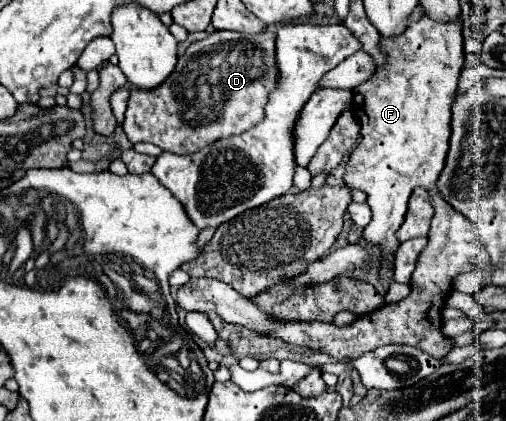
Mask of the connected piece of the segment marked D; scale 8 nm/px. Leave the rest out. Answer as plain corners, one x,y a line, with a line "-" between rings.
214,30
204,40
188,46
188,50
178,58
174,72
164,80
164,84
152,90
130,90
128,108
124,114
124,132
132,144
152,142
162,150
174,154
192,154
200,148
214,144
216,140
230,138
246,132
260,120
264,120
264,108
268,104
270,92
278,84
278,64
276,64
276,36
270,32
230,32

